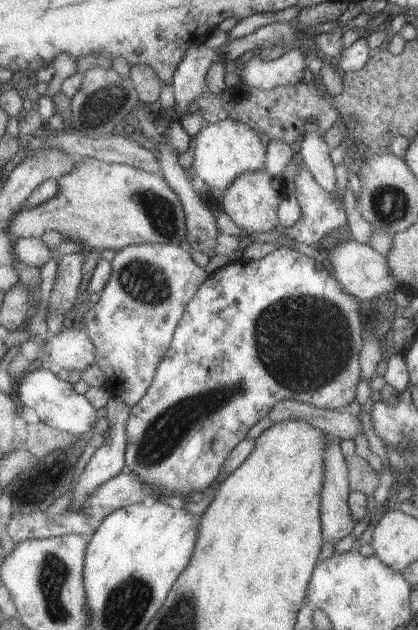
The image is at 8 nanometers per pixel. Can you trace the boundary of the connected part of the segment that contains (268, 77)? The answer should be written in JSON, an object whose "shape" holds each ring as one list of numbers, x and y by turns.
{"shape":[[293,48,275,60,264,62,253,55,248,62,241,64,242,82,262,90,274,87,287,87,302,81,302,72,306,68,304,51]]}

